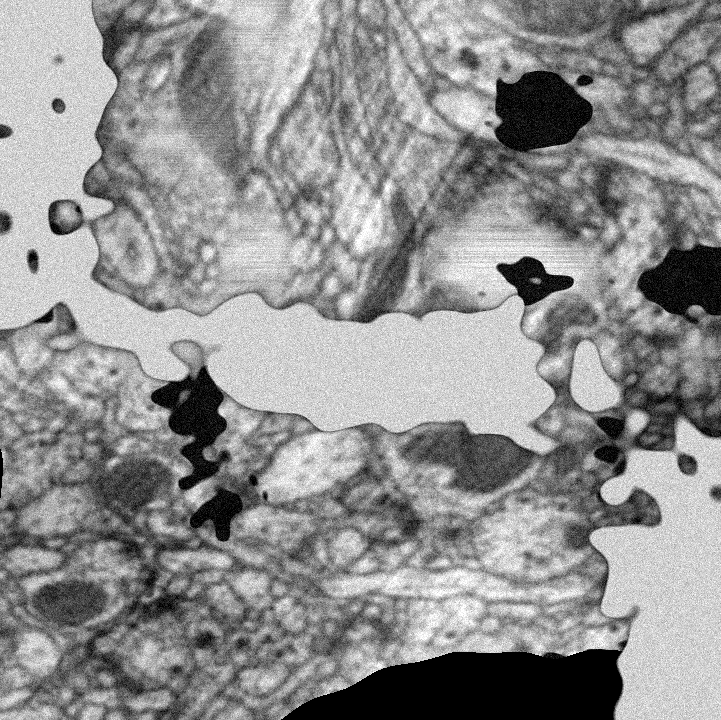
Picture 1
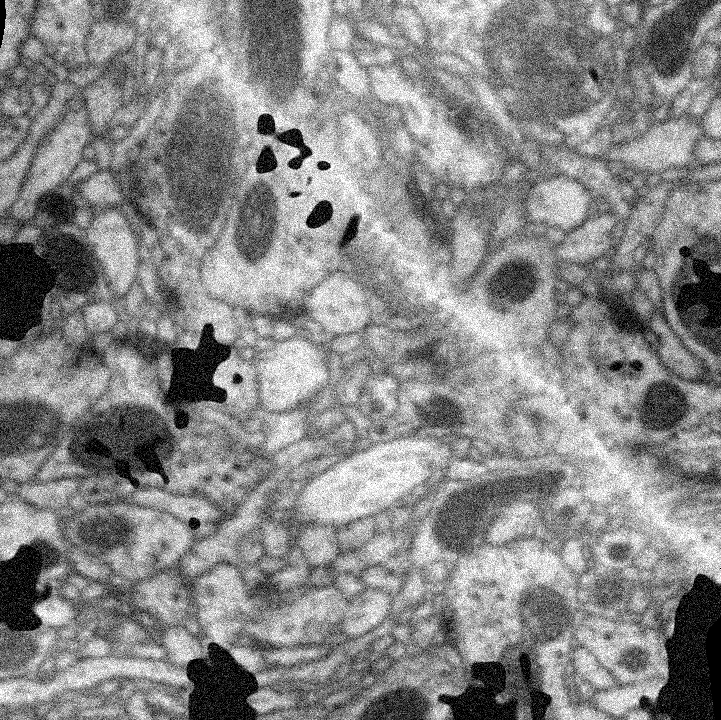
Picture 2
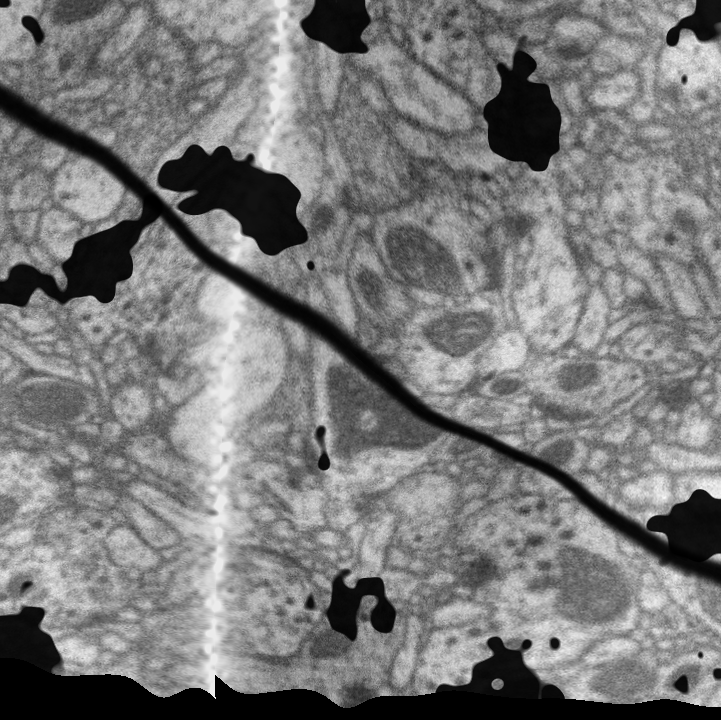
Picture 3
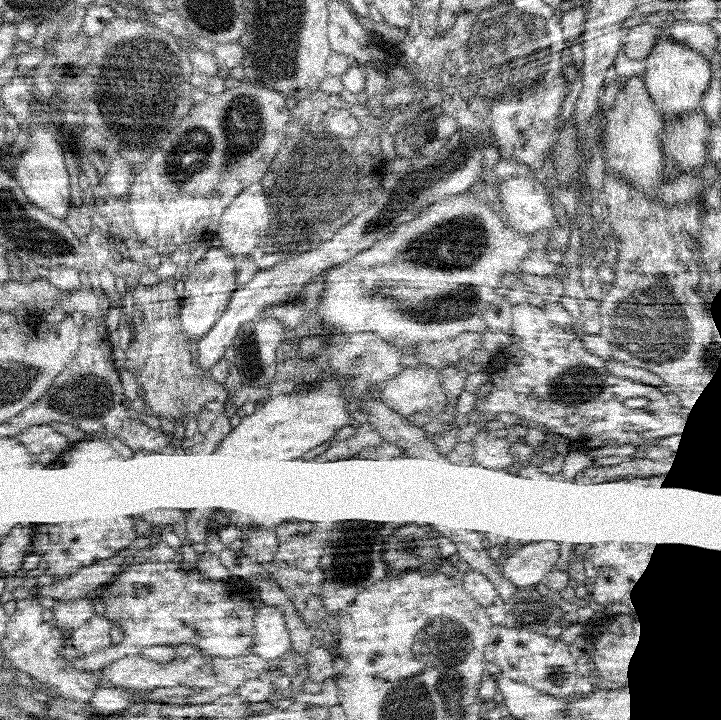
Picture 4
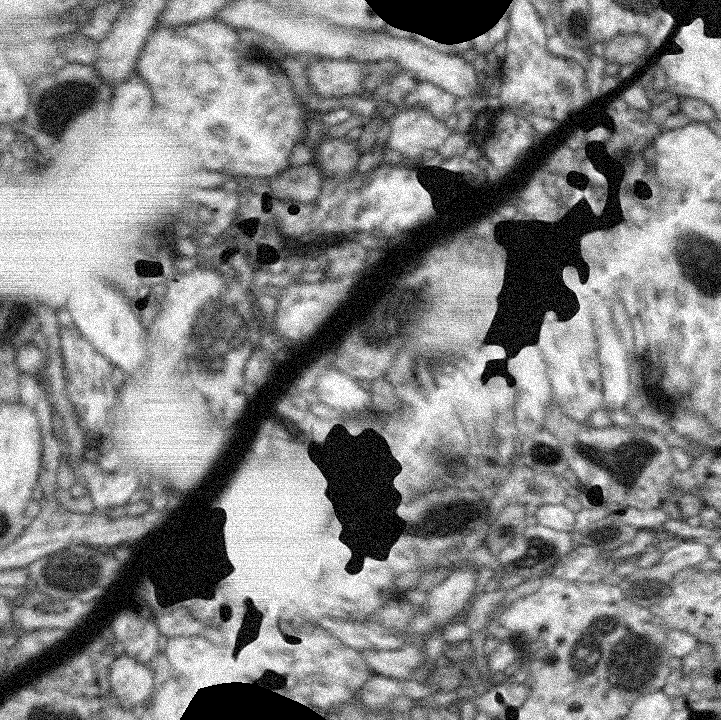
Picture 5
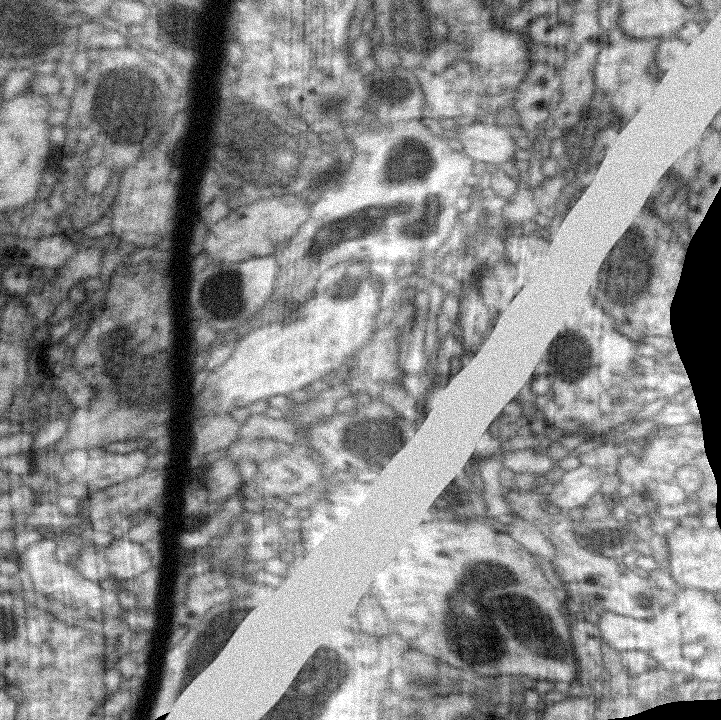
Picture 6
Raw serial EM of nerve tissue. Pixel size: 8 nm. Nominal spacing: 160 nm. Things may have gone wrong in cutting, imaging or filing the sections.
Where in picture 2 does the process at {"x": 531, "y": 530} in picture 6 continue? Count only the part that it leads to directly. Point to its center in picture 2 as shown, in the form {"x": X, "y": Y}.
{"x": 572, "y": 553}

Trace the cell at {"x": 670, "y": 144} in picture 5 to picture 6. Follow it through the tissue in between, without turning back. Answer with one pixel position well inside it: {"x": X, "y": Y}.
{"x": 647, "y": 13}

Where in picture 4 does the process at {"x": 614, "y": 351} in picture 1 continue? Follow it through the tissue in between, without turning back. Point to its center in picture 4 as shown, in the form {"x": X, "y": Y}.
{"x": 491, "y": 452}

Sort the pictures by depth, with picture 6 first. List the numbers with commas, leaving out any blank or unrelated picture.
6, 4, 2, 1, 3, 5

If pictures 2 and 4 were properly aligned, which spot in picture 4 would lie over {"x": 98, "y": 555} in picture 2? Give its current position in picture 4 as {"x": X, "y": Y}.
{"x": 27, "y": 557}

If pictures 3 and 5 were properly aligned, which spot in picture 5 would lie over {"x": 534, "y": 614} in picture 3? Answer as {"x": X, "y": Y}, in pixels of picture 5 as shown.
{"x": 591, "y": 677}

